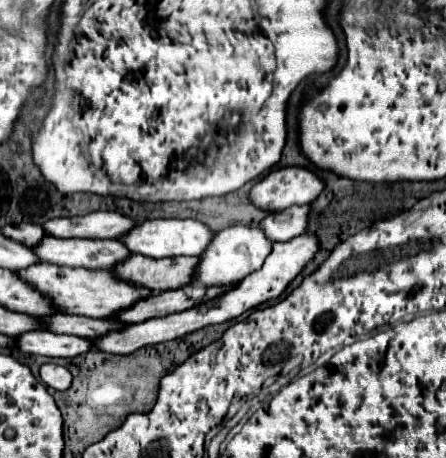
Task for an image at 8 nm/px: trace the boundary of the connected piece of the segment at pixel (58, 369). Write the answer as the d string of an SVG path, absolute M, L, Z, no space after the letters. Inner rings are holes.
M51 362L43 364L39 368L39 376L41 376L41 380L47 386L51 386L55 390L67 390L71 386L71 374L69 374L69 370L63 368L63 366L59 366L59 364L51 364Z

